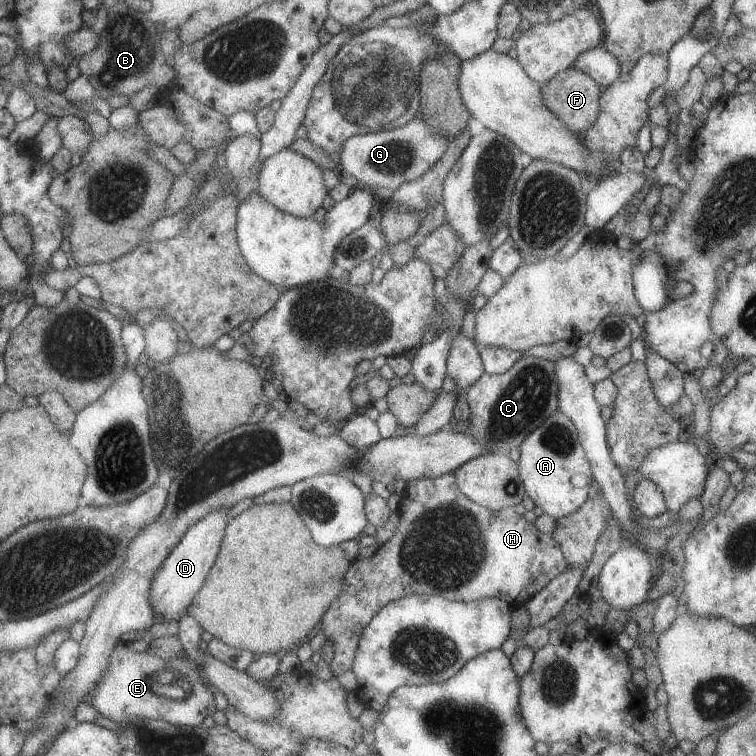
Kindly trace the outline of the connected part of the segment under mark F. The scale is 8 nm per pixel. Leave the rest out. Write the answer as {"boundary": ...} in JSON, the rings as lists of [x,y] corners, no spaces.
{"boundary":[[[571,66],[558,72],[546,83],[540,84],[540,91],[548,110],[559,118],[565,128],[577,134],[583,134],[591,128],[598,117],[599,85],[588,74]]]}

